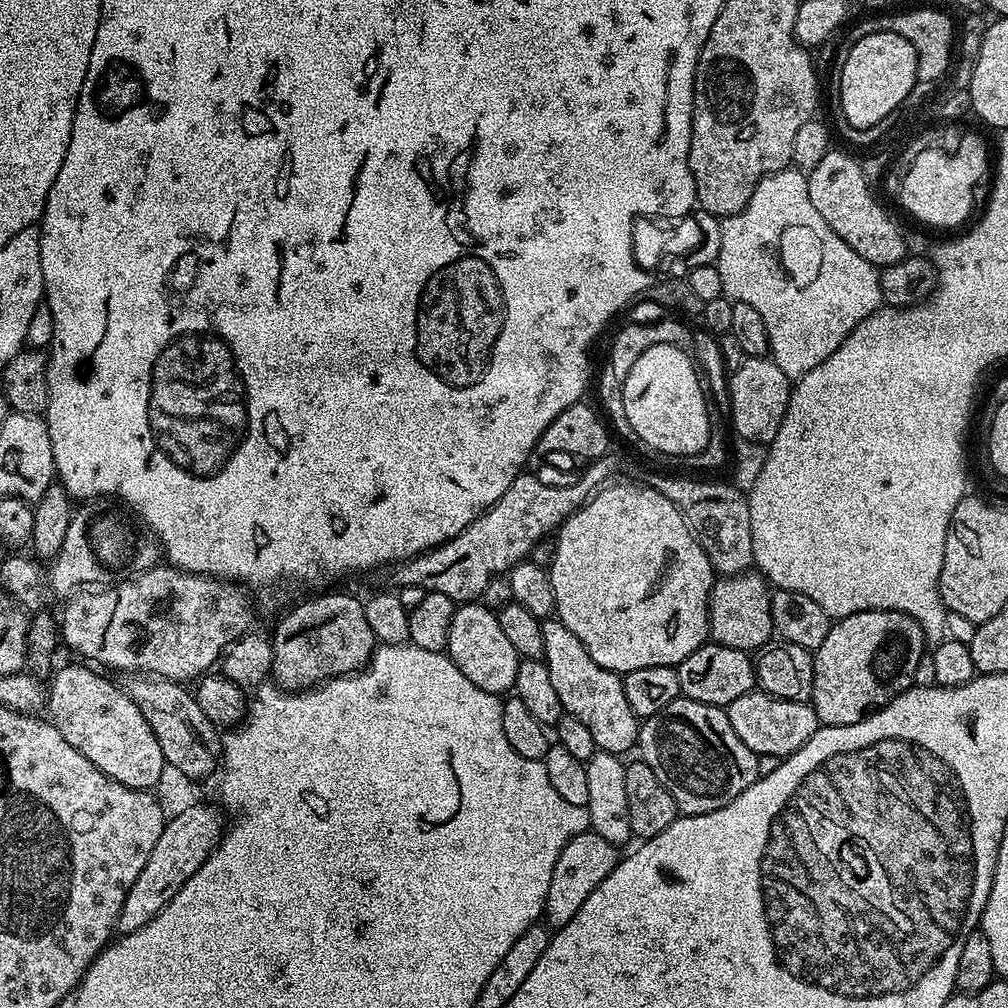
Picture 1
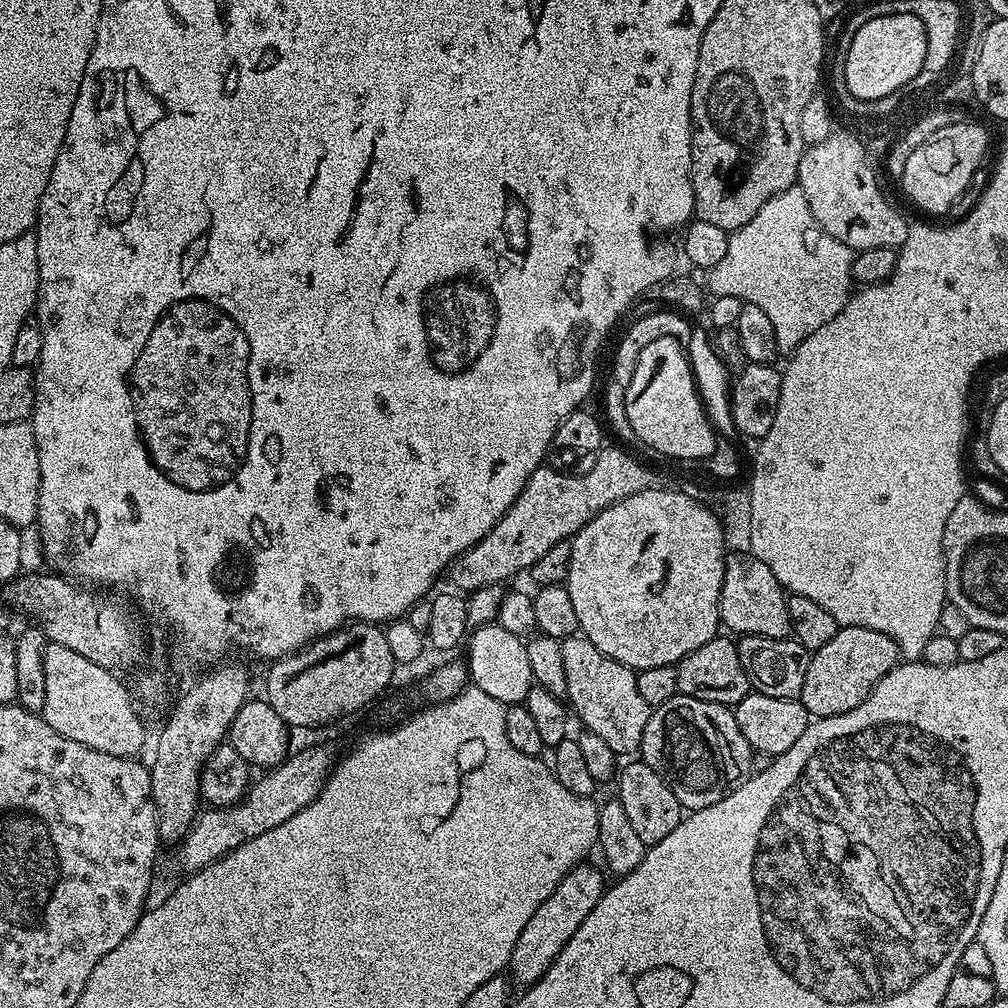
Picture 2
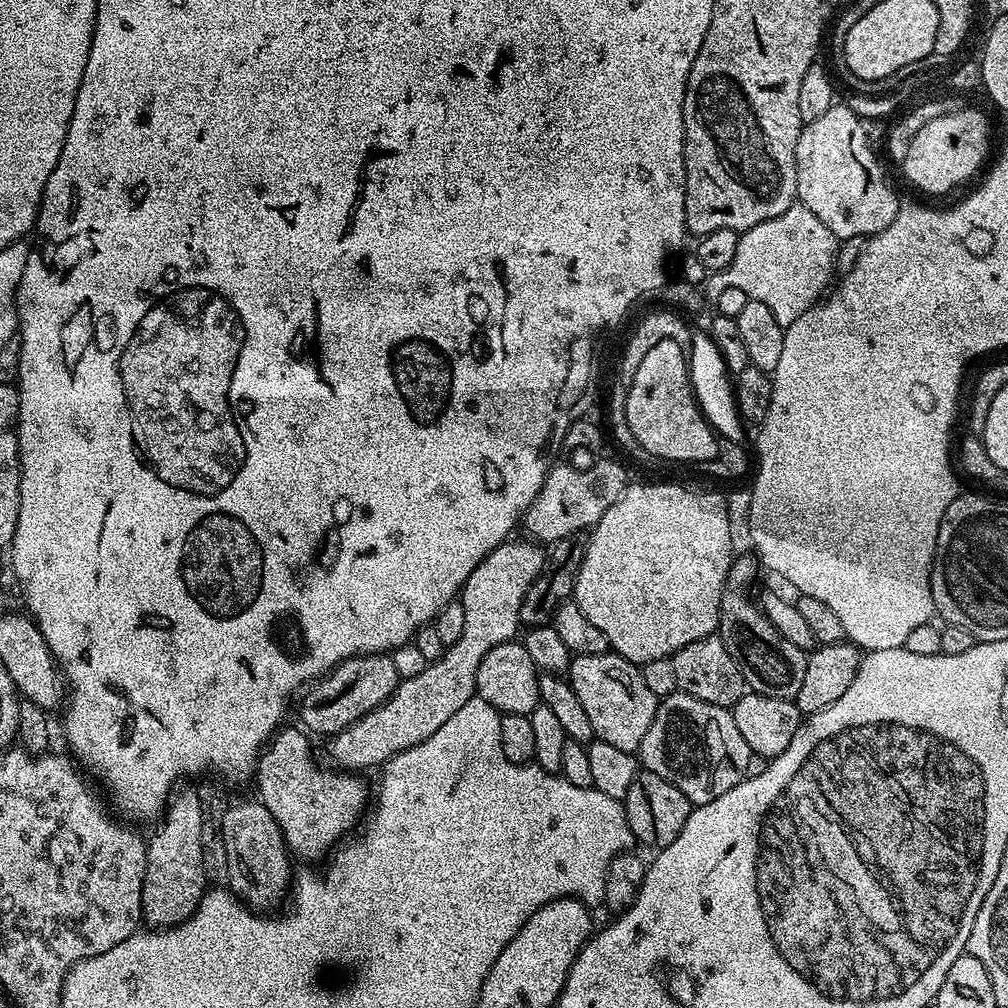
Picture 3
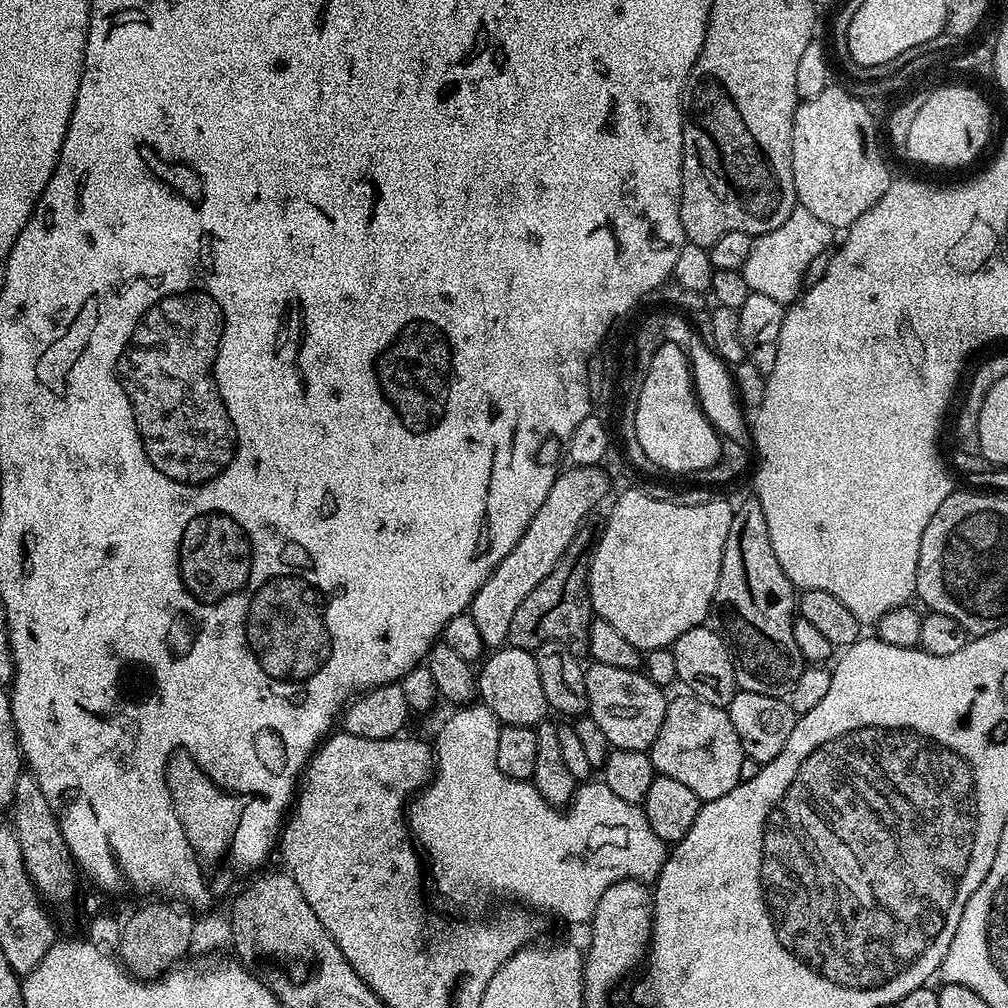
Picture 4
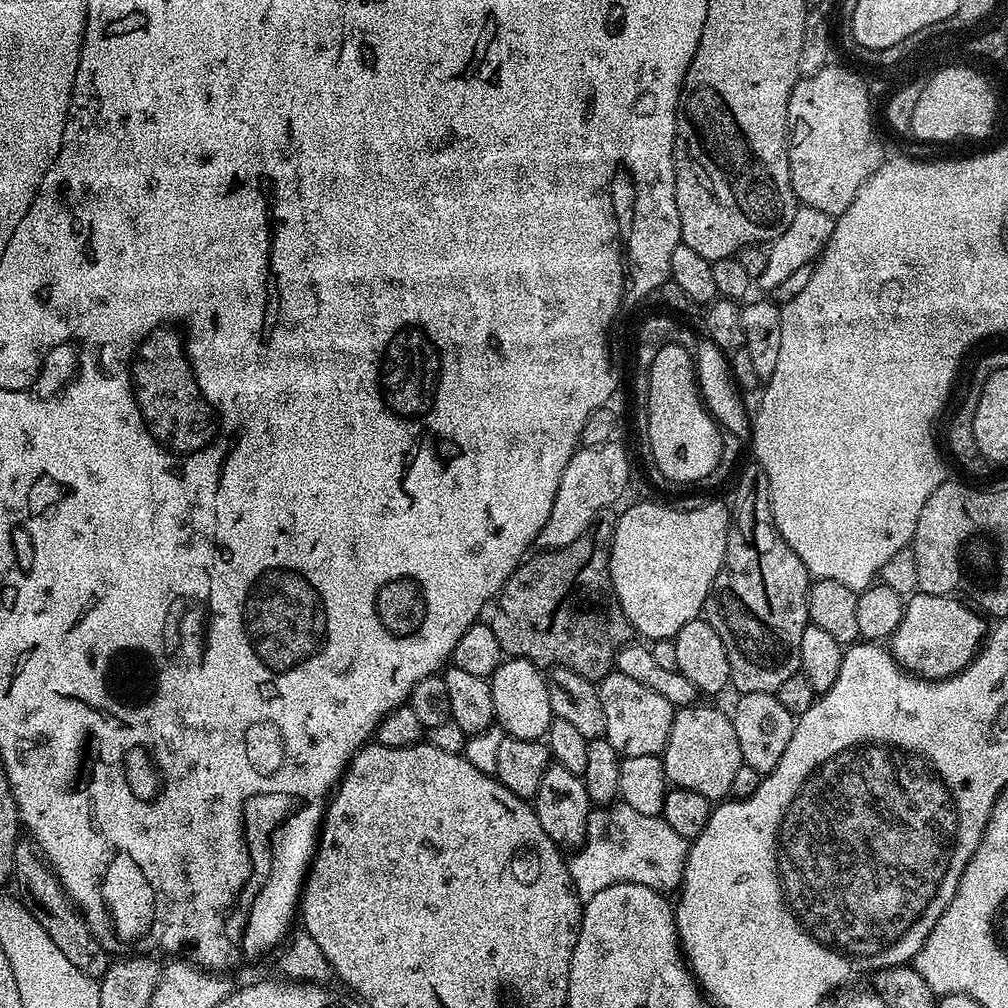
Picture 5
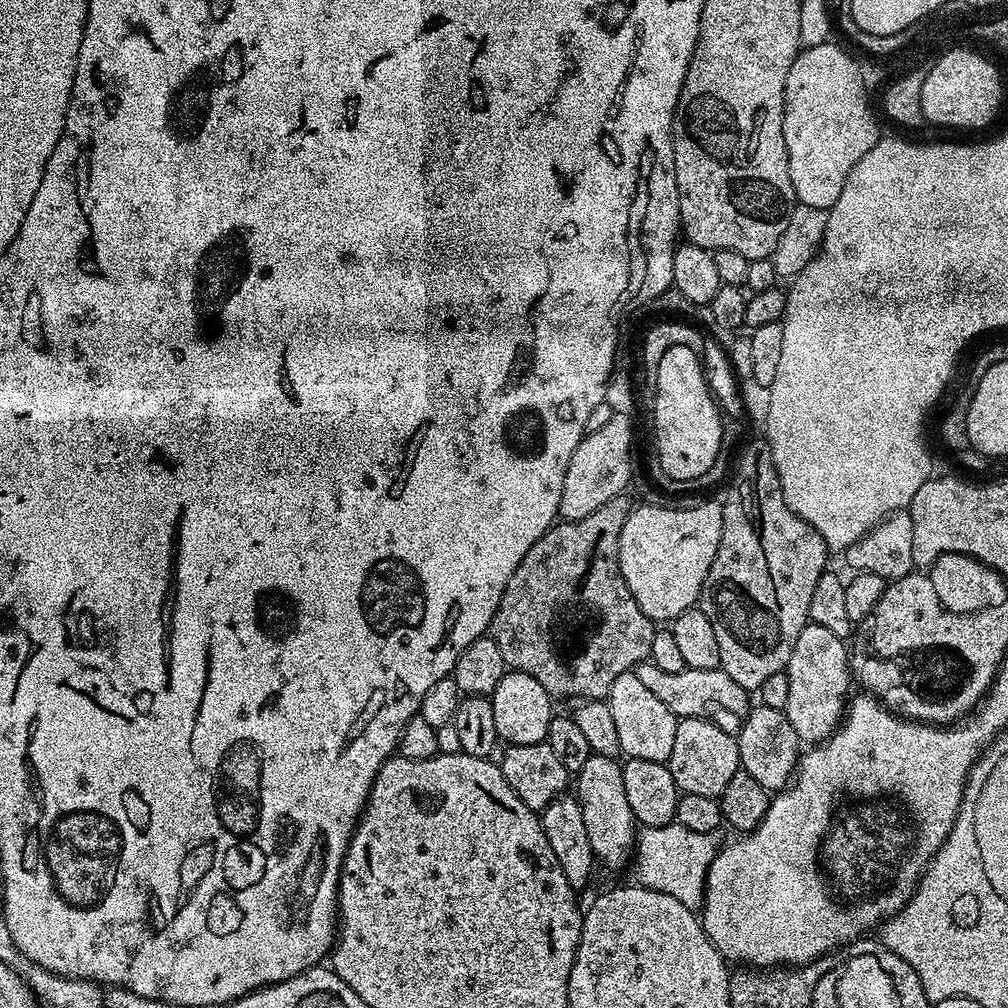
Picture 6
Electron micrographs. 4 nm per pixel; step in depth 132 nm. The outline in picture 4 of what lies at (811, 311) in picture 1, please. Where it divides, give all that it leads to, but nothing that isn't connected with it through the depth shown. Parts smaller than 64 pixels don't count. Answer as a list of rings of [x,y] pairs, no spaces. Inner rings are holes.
[[[799,206],[793,208],[790,218],[786,218],[778,230],[770,230],[753,239],[750,258],[746,258],[742,269],[749,292],[766,294],[766,298],[774,298],[774,302],[785,306],[791,304],[801,295],[810,262],[833,247],[832,236],[833,228],[810,214],[810,210]]]

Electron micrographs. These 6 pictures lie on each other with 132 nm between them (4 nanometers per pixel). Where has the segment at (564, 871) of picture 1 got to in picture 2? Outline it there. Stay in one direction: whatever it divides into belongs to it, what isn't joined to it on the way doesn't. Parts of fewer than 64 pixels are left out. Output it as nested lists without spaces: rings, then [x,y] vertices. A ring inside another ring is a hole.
[[[588,863],[575,864],[564,875],[562,882],[558,882],[558,886],[554,886],[554,894],[550,894],[550,898],[546,898],[546,902],[542,902],[542,906],[538,906],[538,910],[534,910],[530,922],[526,922],[526,926],[522,926],[522,934],[518,934],[518,942],[514,942],[510,961],[510,973],[512,972],[513,976],[511,979],[513,981],[516,979],[520,986],[530,986],[534,982],[538,982],[538,978],[542,978],[542,974],[546,974],[546,970],[550,970],[554,958],[558,958],[558,954],[564,949],[566,942],[570,942],[570,938],[574,938],[574,930],[578,930],[578,926],[582,922],[586,922],[586,914],[590,914],[590,910],[594,910],[594,906],[598,906],[606,887],[605,873],[603,871],[600,873],[594,865]]]

